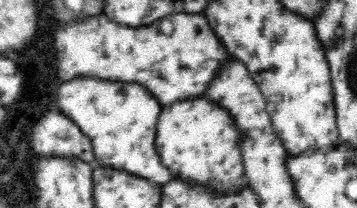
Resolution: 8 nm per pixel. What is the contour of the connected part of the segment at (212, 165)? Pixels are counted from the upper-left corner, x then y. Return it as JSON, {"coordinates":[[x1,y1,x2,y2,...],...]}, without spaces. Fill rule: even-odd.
{"coordinates":[[206,93,166,105,157,123,156,150,172,177,183,176,211,184,220,190,236,191,246,183,240,128,223,104]]}

